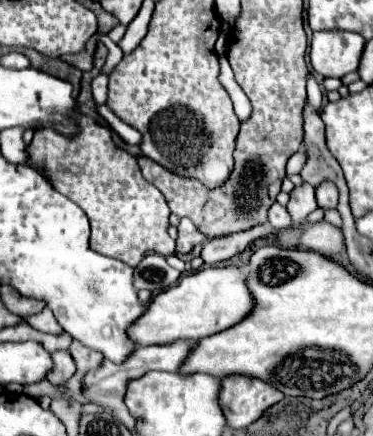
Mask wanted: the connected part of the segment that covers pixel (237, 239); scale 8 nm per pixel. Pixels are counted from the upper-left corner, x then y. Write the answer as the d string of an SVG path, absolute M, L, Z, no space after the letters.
M259 225L253 227L249 231L241 231L241 233L233 233L233 235L225 235L225 237L217 237L213 241L207 241L201 249L201 257L207 265L231 259L233 255L241 253L249 243L253 243L255 239L263 239L271 233L277 233L275 229L271 229L269 225Z

